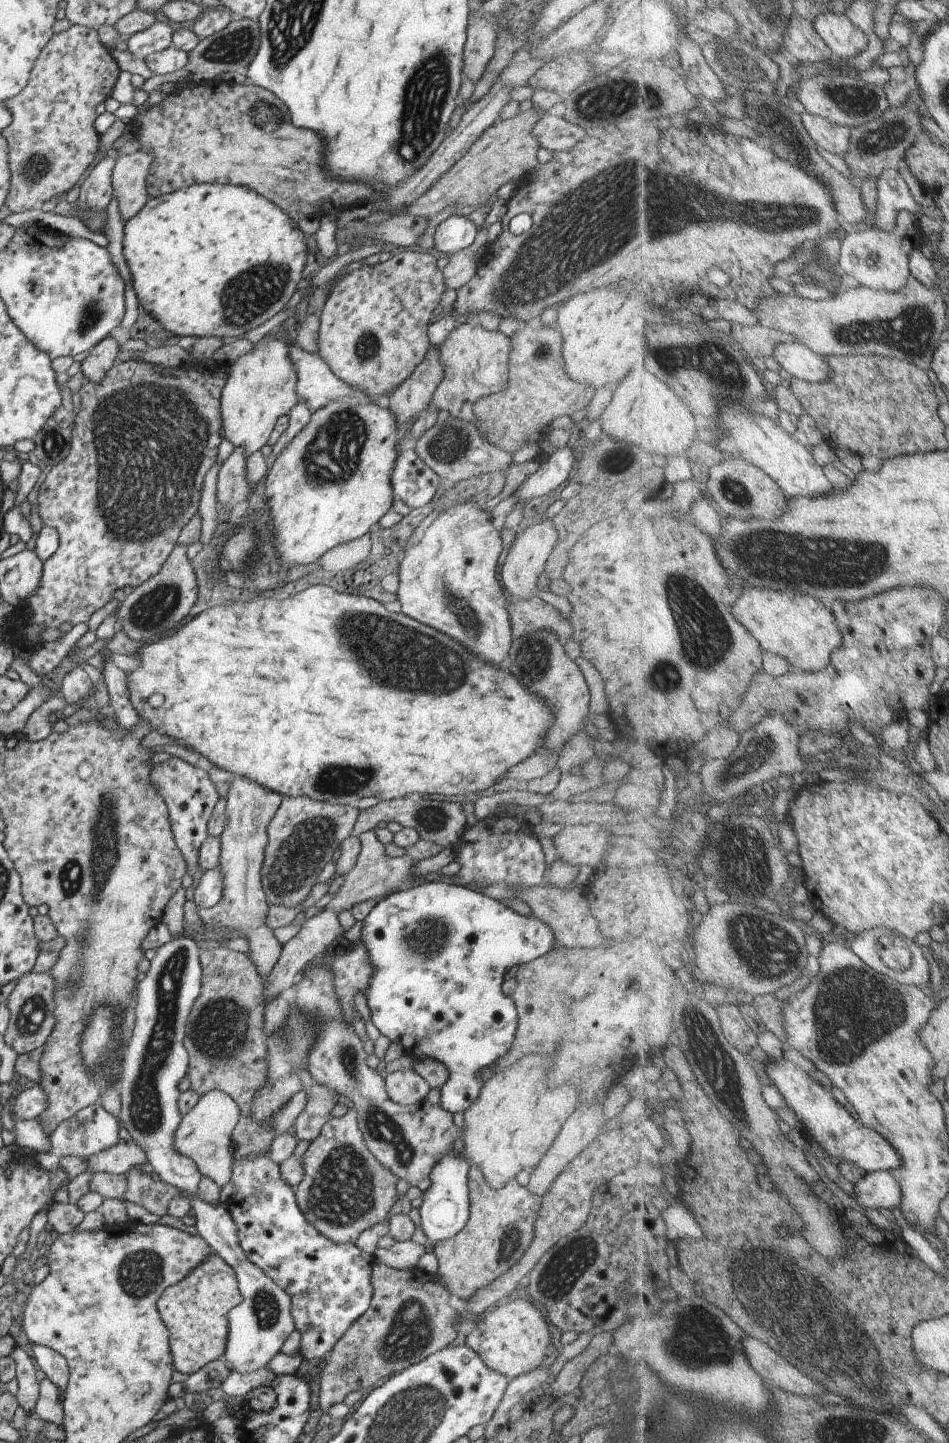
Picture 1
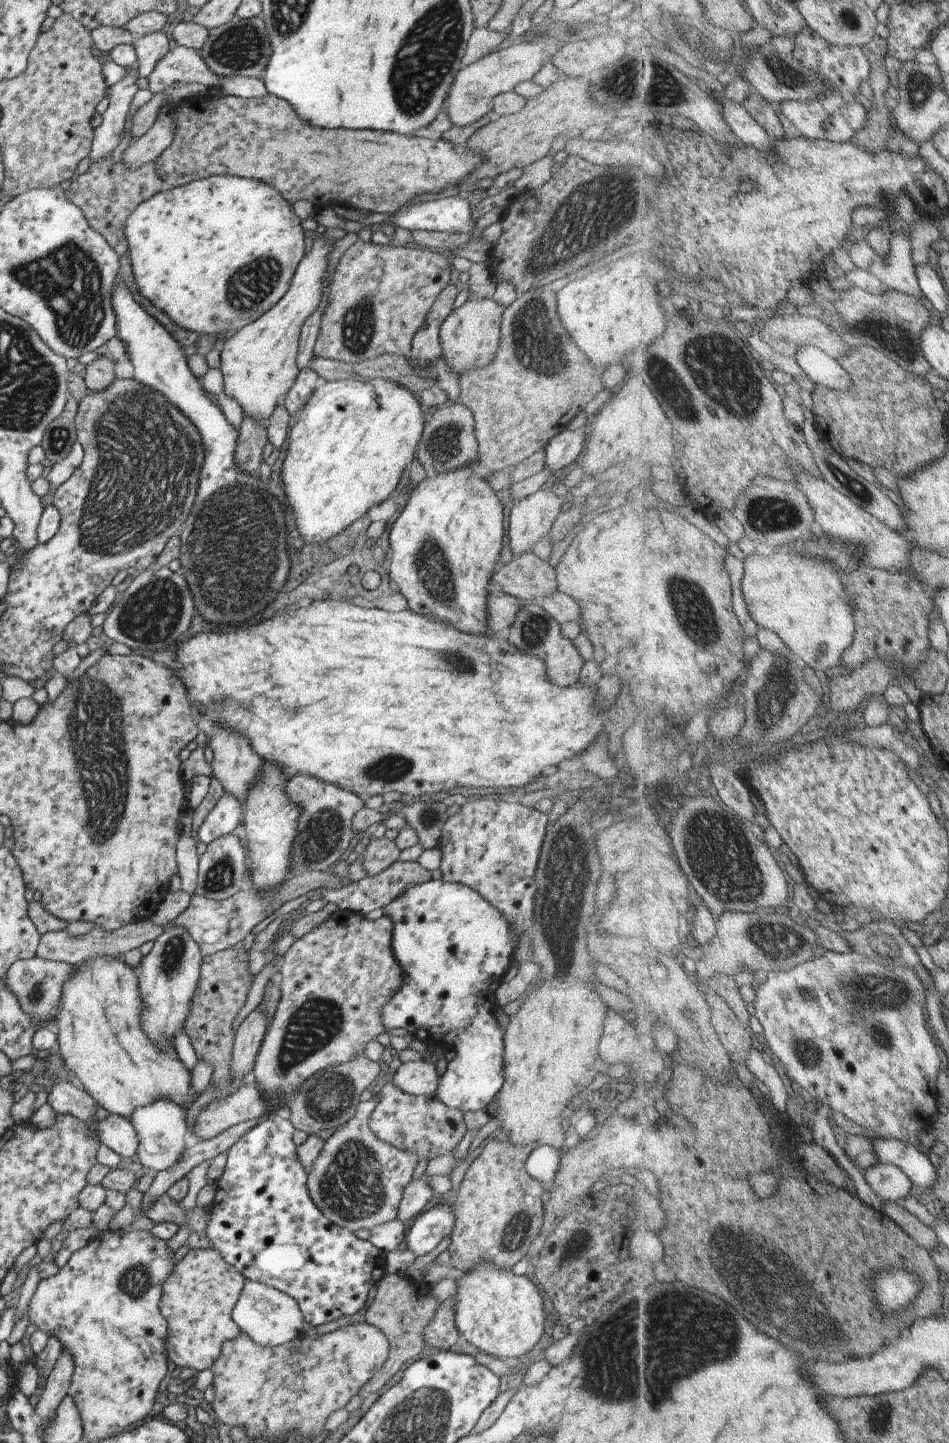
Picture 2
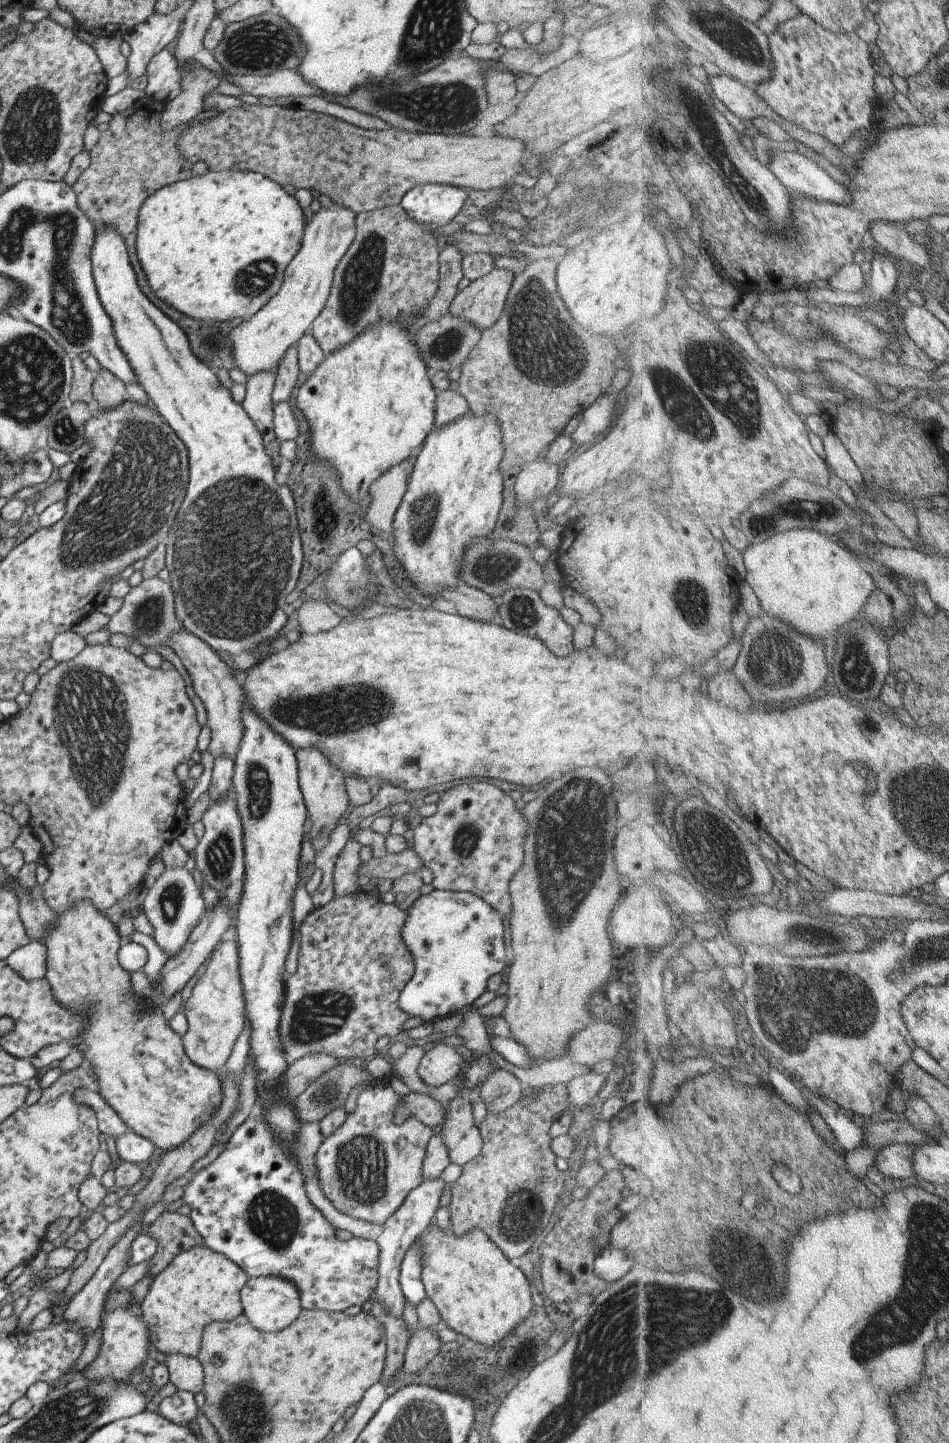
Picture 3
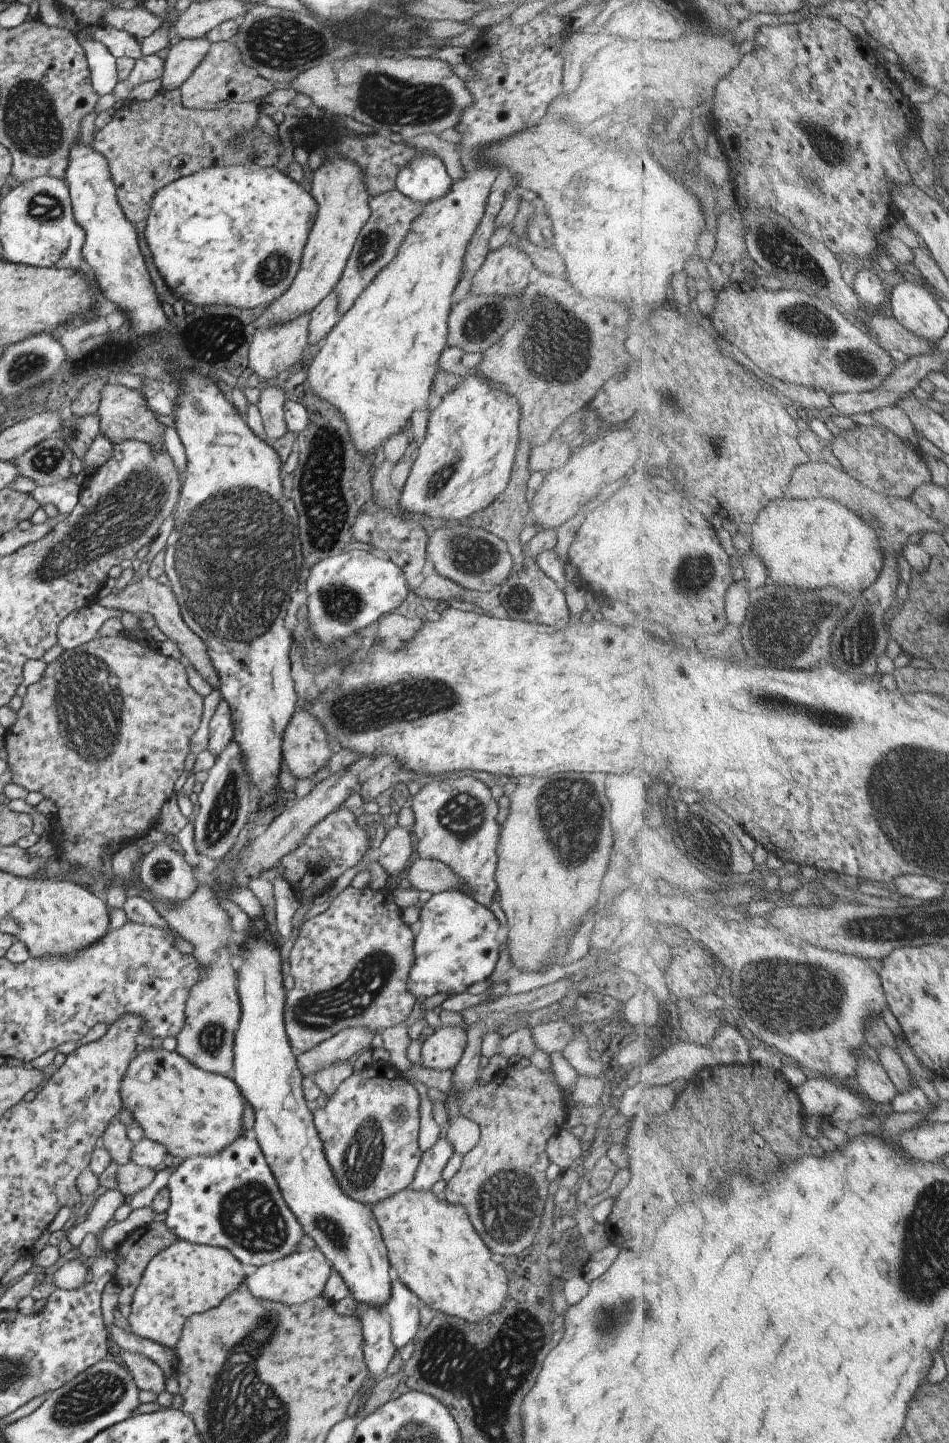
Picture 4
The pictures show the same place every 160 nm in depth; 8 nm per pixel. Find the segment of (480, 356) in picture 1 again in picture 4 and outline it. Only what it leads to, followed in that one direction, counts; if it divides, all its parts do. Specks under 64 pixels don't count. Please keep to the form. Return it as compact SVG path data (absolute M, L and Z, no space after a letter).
M508 242L485 258L482 266L472 276L468 295L514 297L529 283L532 272L531 258Z

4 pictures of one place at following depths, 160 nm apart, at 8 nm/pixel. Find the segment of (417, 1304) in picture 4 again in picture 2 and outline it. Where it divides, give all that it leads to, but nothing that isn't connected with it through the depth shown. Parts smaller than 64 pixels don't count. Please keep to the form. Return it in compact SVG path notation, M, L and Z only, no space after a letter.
M453 1204L436 1205L420 1213L407 1229L402 1248L422 1256L436 1248L444 1236L450 1235L457 1223Z

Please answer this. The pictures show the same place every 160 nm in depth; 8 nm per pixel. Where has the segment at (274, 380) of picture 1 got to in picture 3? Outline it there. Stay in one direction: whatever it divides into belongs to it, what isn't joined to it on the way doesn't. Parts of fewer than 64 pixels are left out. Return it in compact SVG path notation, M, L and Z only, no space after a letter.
M332 202L329 208L320 206L319 211L313 214L310 222L306 224L300 250L298 250L298 254L294 256L294 259L285 271L285 278L280 291L264 308L260 309L257 314L254 314L253 318L239 321L239 323L234 323L234 326L230 326L230 328L234 328L228 334L228 342L232 344L231 358L234 358L234 364L245 375L252 376L256 372L270 372L270 370L274 372L285 353L290 349L290 346L295 345L298 338L311 329L314 320L328 301L334 280L334 272L336 272L338 264L346 255L348 248L352 246L352 242L356 237L356 217L357 215L354 214L354 210L340 206L336 202Z

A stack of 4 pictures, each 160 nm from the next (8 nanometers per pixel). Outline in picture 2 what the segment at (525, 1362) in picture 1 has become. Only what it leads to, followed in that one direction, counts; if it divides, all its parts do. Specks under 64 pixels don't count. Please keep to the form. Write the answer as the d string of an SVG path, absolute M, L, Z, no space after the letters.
M482 1261L475 1265L470 1271L462 1274L464 1280L462 1280L460 1284L457 1284L458 1292L456 1296L454 1296L457 1300L457 1303L455 1304L455 1323L457 1324L457 1329L459 1330L460 1335L464 1336L470 1344L477 1346L481 1352L489 1354L490 1356L496 1356L498 1359L506 1362L517 1362L520 1356L524 1356L524 1354L528 1354L531 1351L536 1351L537 1348L541 1346L539 1340L544 1334L544 1308L542 1308L544 1302L542 1302L542 1296L540 1296L540 1292L538 1292L538 1288L536 1288L534 1283L526 1278L526 1276L516 1276L511 1270L497 1269L495 1265L488 1261Z

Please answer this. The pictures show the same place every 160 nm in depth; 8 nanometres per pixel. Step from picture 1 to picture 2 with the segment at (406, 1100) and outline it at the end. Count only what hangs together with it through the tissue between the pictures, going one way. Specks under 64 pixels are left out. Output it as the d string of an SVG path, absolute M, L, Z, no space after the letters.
M424 1060L397 1064L393 1085L414 1096L434 1095L439 1083L436 1066Z

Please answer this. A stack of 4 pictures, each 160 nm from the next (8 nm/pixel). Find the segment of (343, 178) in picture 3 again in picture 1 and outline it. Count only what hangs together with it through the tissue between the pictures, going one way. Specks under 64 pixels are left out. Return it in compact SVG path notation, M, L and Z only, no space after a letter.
M228 81L193 82L172 92L152 110L137 110L130 122L139 150L152 154L153 161L146 177L150 198L173 193L193 184L220 183L248 186L276 203L294 222L302 218L338 215L352 206L364 204L371 197L367 185L353 181L338 181L323 172L323 142L316 132L294 128L286 104L269 90L250 82Z

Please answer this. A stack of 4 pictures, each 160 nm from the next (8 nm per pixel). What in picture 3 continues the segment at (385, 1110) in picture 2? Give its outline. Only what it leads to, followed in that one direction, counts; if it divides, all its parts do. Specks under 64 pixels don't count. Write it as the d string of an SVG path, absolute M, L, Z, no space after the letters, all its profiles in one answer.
M411 1092L402 1098L400 1106L396 1108L394 1122L402 1124L410 1116L434 1129L438 1124L444 1123L444 1106L442 1106L442 1102L434 1100L432 1096Z

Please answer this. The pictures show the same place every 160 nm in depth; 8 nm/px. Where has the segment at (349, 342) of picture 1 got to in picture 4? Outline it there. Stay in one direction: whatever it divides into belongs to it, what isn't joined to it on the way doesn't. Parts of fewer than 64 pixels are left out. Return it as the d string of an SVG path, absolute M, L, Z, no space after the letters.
M398 189L372 198L369 205L371 215L355 240L350 258L333 288L338 300L338 314L341 316L355 306L357 298L366 287L394 260L402 241L410 232L414 219L423 211L422 204L404 196Z

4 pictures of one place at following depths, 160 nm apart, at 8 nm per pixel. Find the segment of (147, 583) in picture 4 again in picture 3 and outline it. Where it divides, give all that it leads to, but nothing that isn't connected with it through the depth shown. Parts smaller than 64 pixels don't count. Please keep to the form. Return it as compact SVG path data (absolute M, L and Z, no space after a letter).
M184 628L170 634L168 647L184 664L192 679L194 691L204 703L208 715L207 726L212 731L212 741L209 746L210 754L214 758L228 756L228 758L234 759L238 748L240 748L240 742L242 742L242 734L244 734L244 722L242 722L243 691L234 672L230 670L226 662L222 662L218 658L216 652L210 646Z

